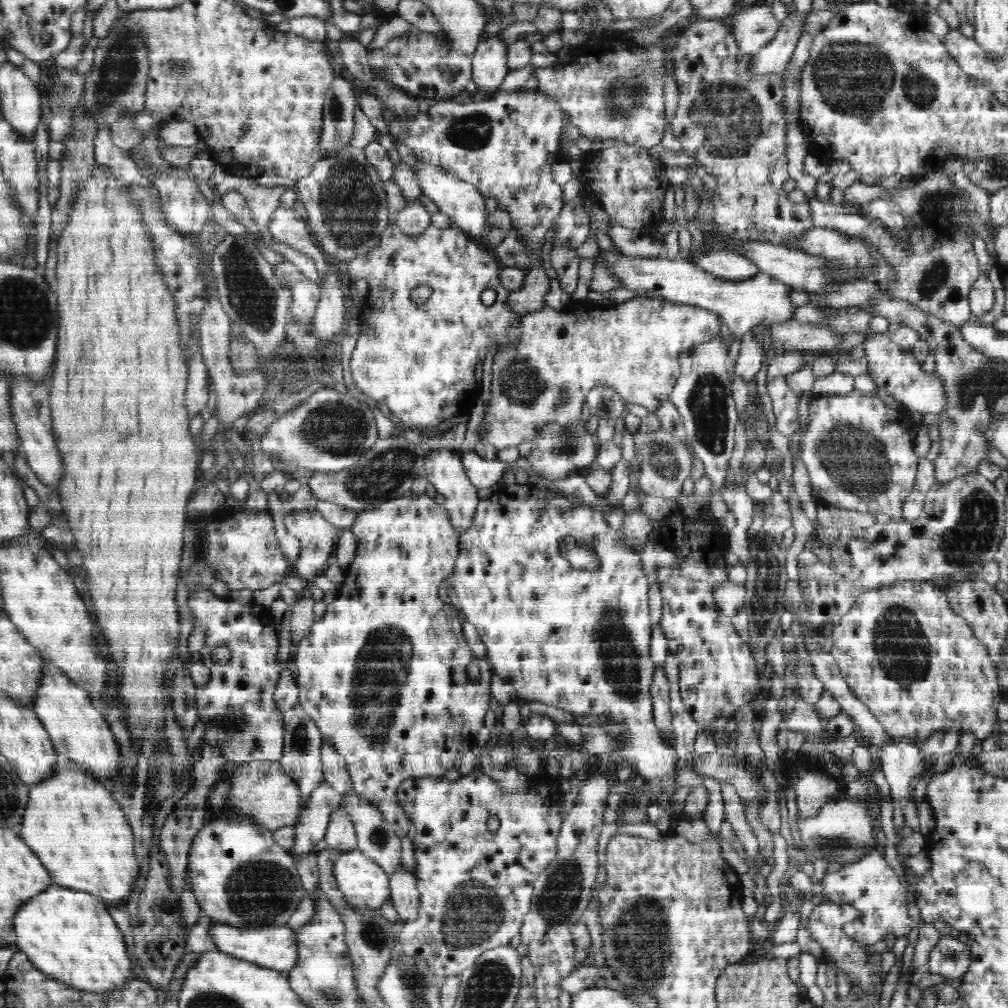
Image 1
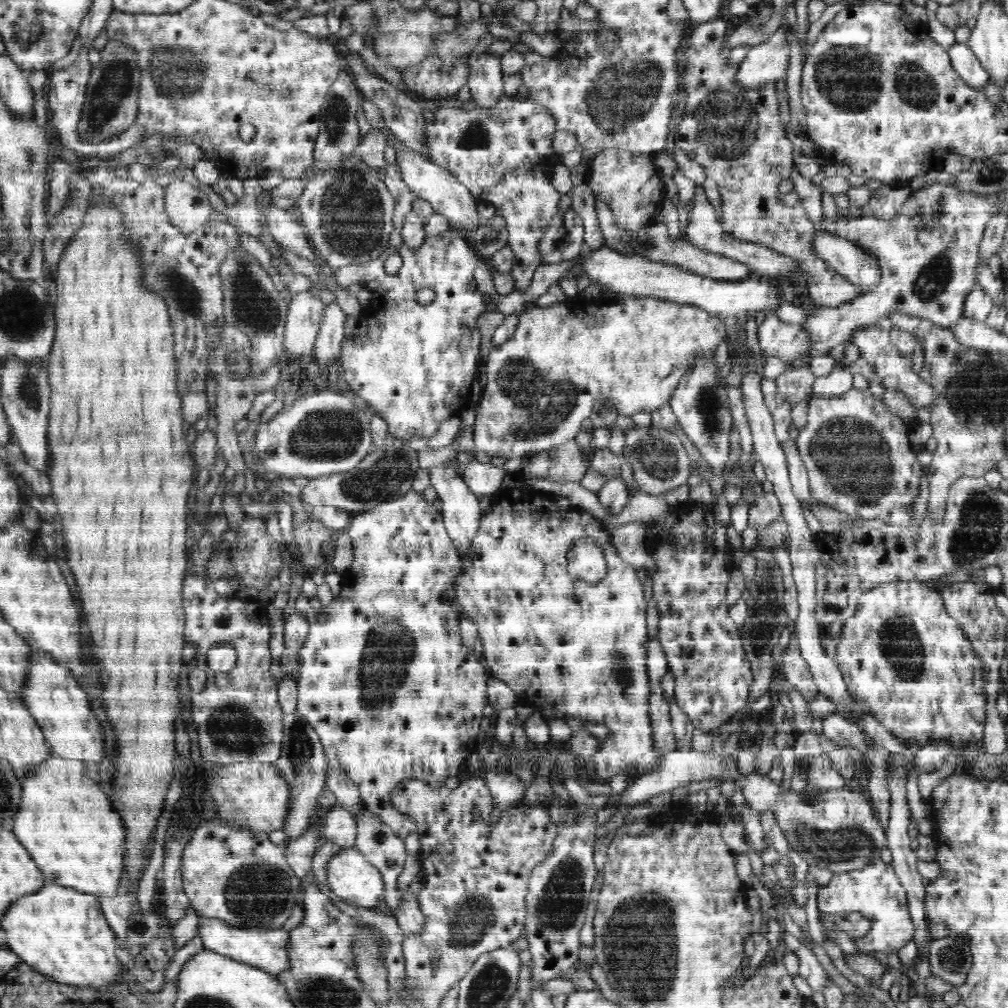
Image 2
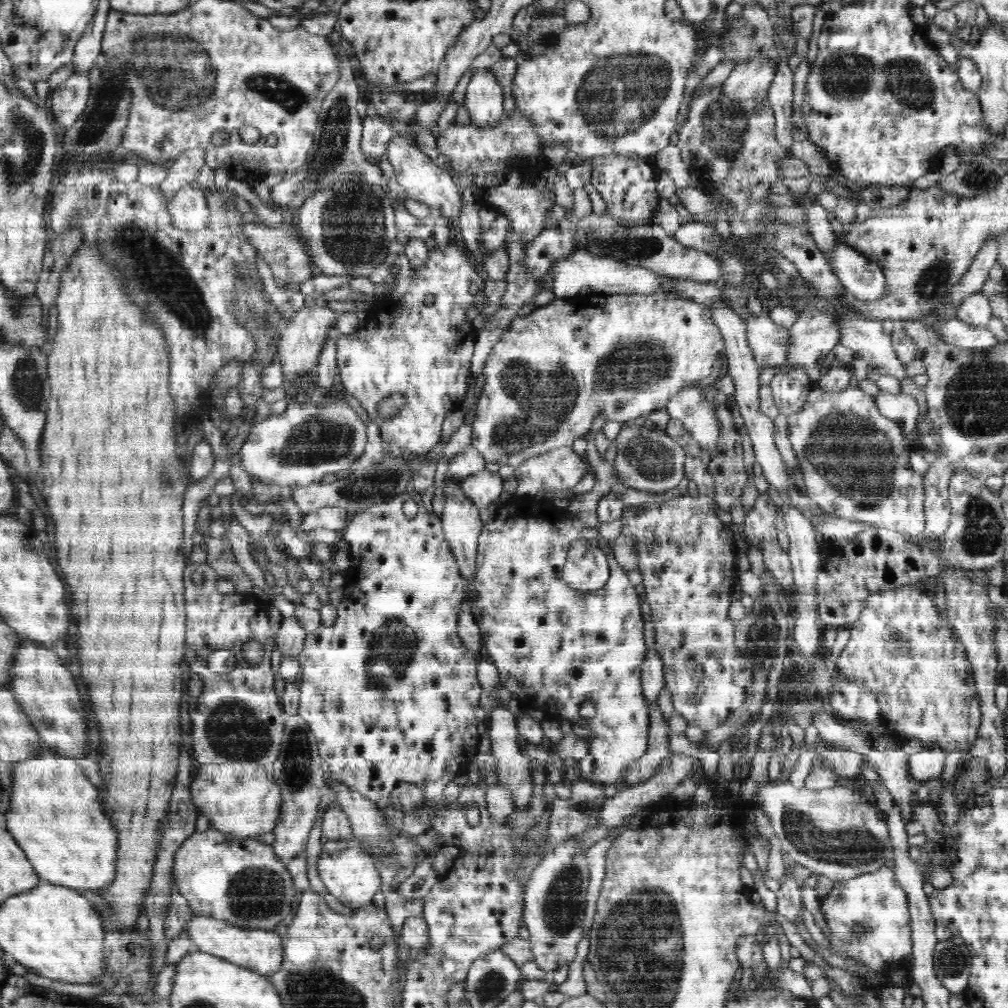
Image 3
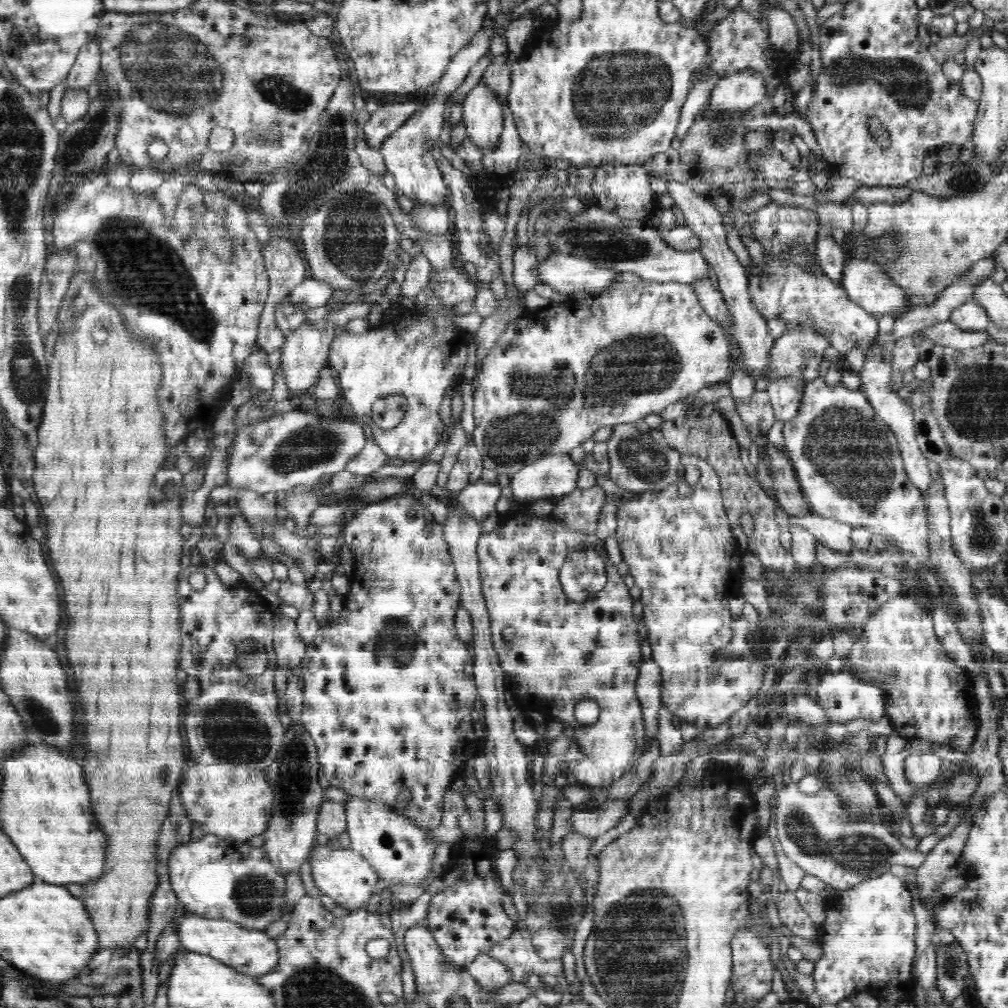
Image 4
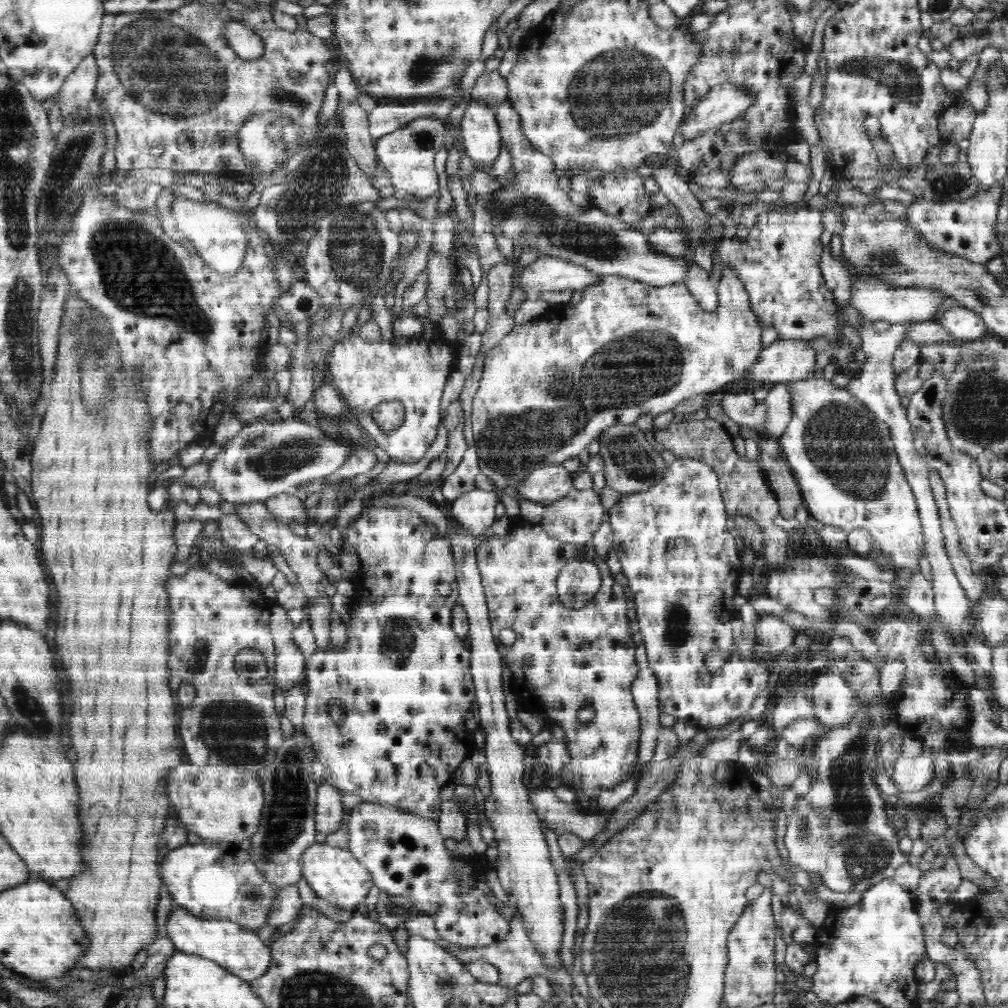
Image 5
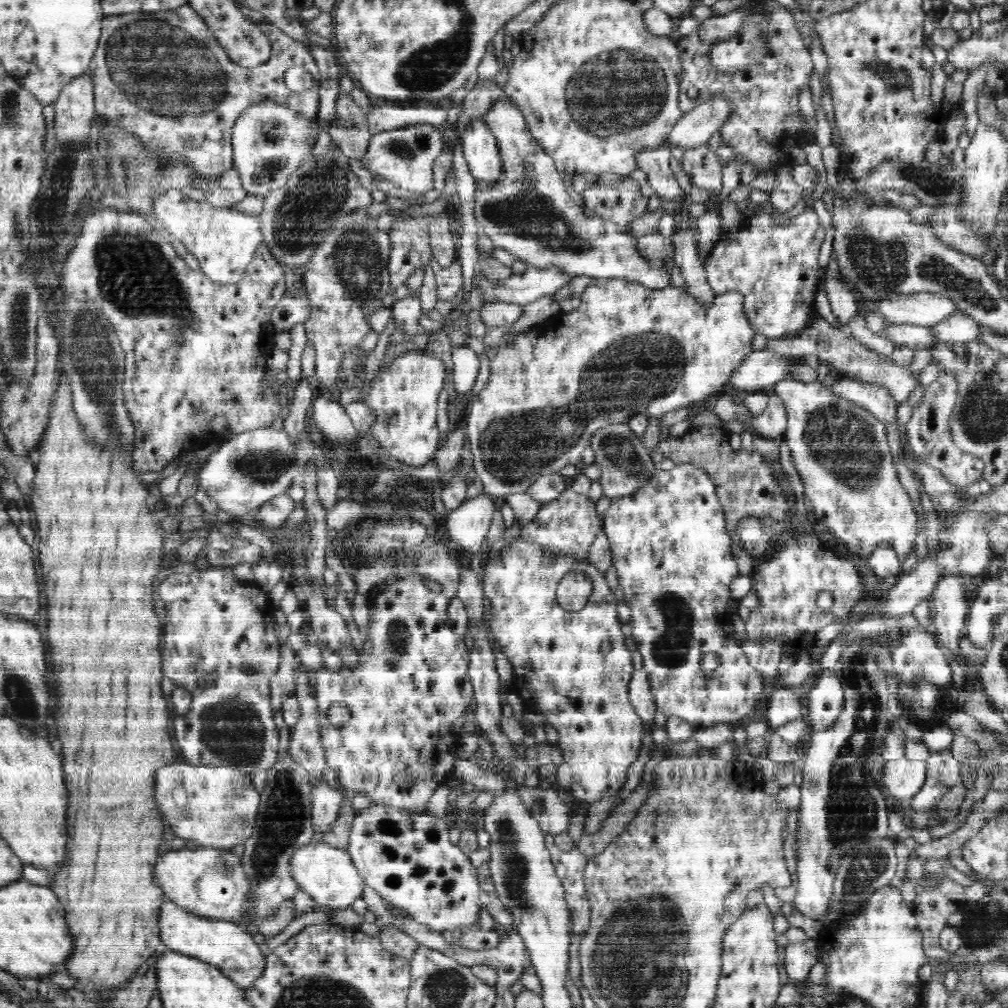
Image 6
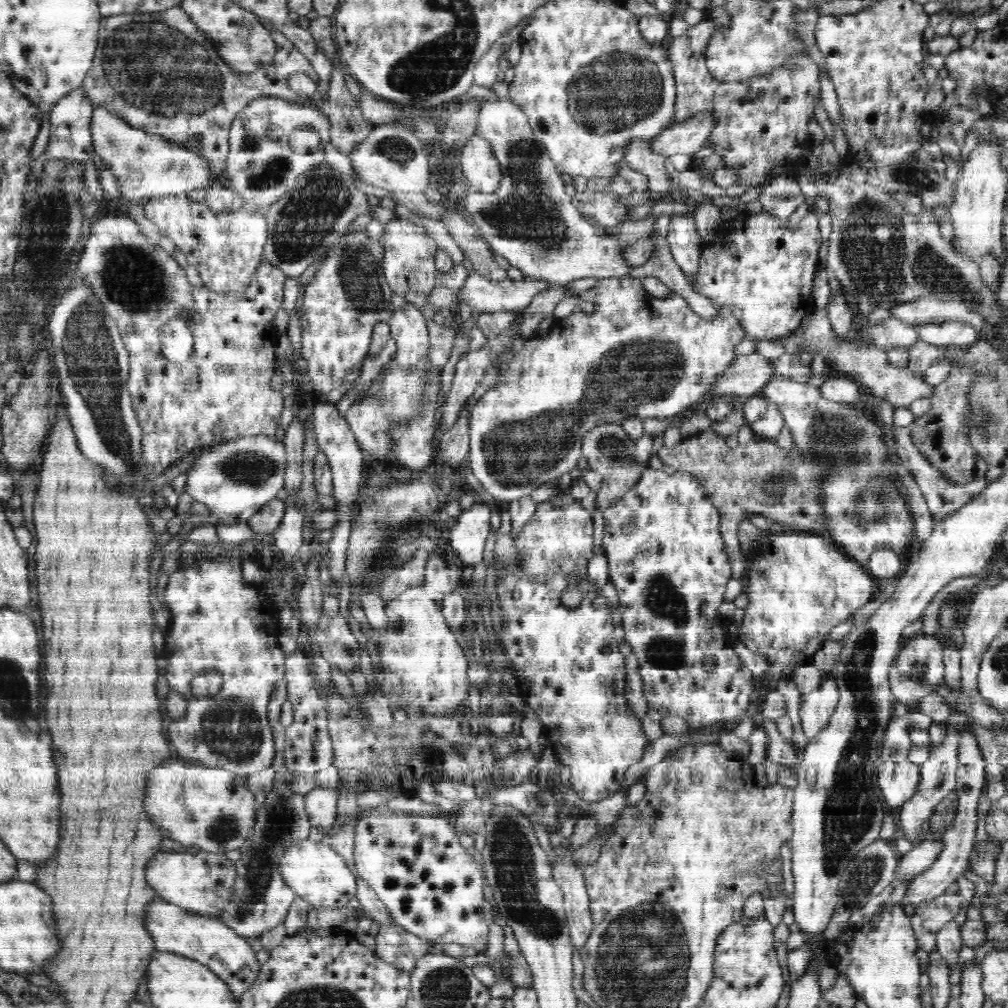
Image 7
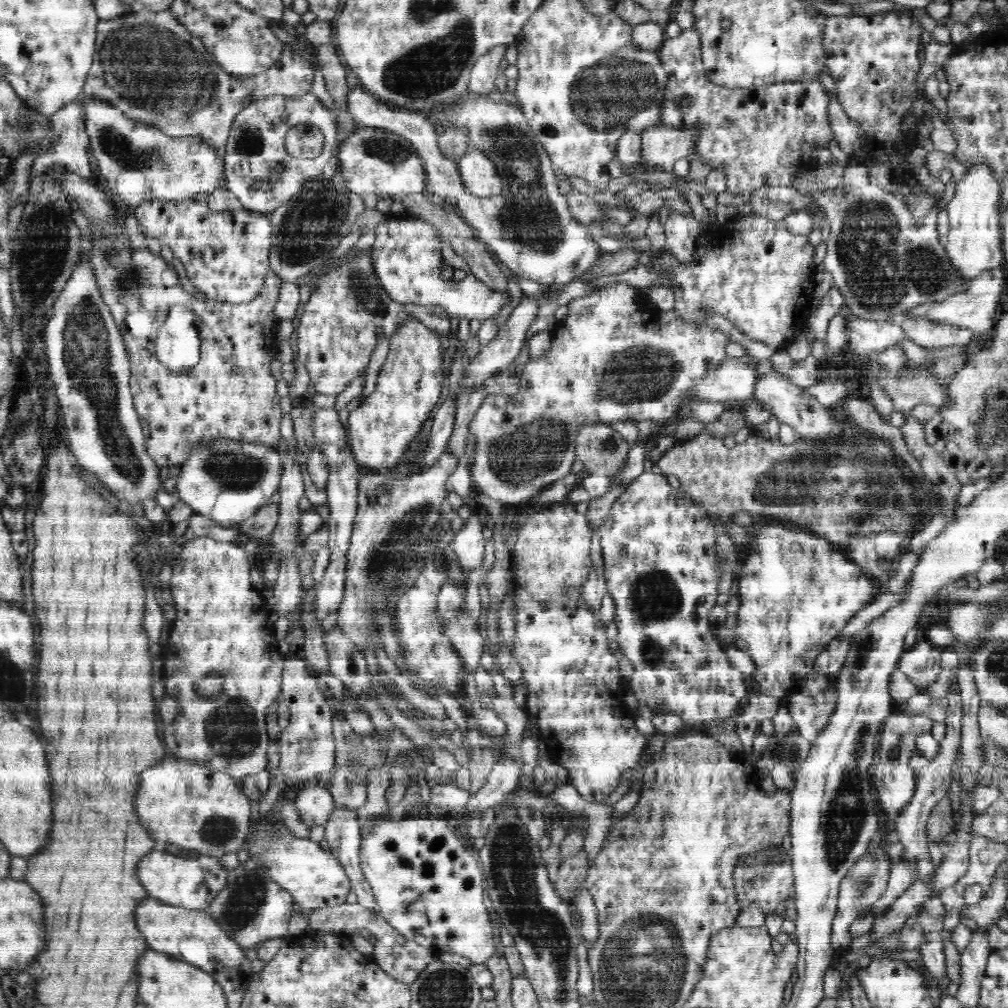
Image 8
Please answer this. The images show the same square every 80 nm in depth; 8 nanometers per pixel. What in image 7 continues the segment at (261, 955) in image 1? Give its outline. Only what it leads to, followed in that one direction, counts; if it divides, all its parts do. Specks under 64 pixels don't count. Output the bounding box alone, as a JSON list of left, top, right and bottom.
[146,899,261,1000]

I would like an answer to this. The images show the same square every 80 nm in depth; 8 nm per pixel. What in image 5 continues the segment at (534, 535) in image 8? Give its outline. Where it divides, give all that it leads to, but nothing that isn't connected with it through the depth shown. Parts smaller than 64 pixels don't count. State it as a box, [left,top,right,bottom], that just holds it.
[539,488,606,547]

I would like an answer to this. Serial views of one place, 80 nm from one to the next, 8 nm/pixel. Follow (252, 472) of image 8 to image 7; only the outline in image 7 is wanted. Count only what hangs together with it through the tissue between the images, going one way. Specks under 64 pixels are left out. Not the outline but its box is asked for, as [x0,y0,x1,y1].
[185,436,287,525]

